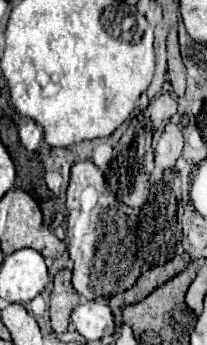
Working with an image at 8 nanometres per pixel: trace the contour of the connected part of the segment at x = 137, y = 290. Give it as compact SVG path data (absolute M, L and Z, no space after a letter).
M174 257L172 261L168 261L166 265L160 265L160 267L154 267L146 273L140 275L140 279L136 281L136 285L128 291L124 291L122 295L116 295L110 299L110 307L114 311L114 315L118 317L120 309L122 309L122 301L124 305L134 305L138 301L142 301L144 297L148 297L154 289L158 289L160 285L164 285L166 281L170 281L172 277L176 277L180 271L186 269L186 261L182 257Z

